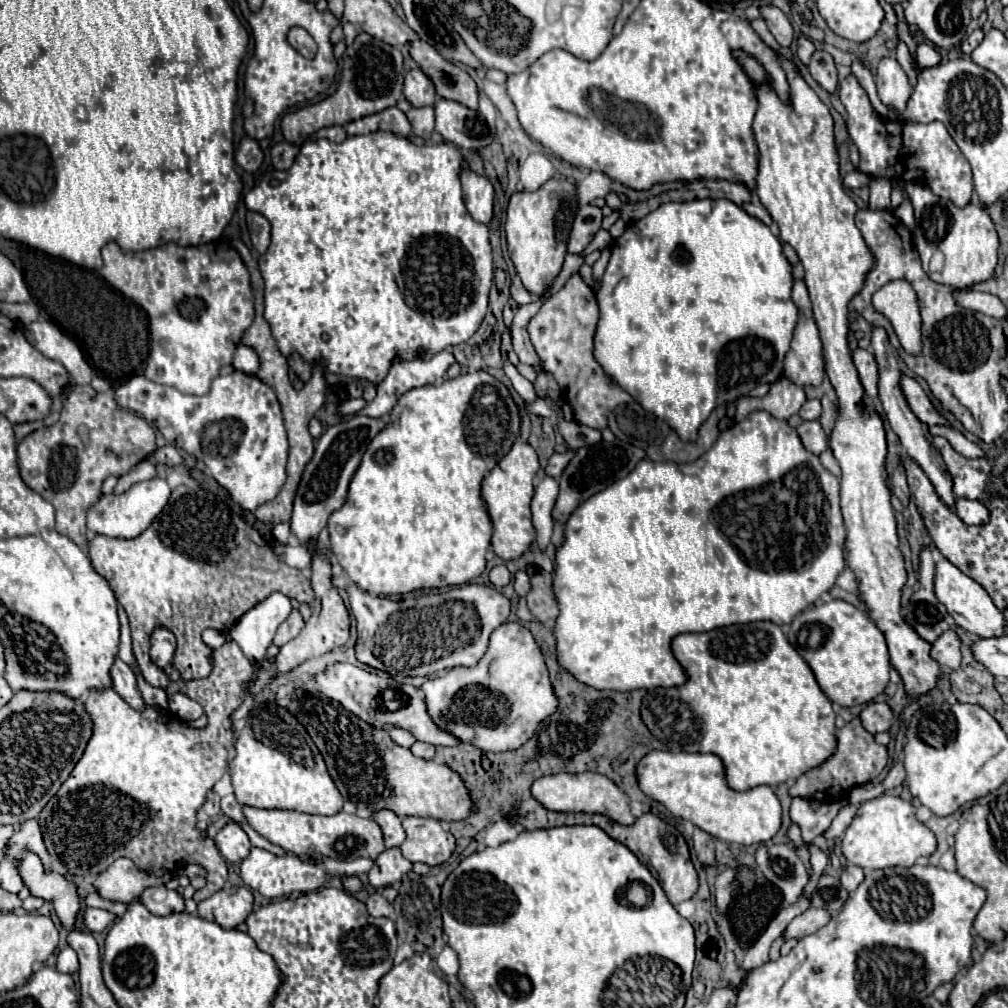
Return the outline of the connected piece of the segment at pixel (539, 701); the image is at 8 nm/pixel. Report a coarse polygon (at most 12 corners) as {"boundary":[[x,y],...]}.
{"boundary":[[506,622],[478,666],[422,690],[442,730],[516,750],[558,710],[540,646]]}

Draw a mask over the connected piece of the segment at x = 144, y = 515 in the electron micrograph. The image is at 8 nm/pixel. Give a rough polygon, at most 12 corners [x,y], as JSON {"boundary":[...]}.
{"boundary":[[162,478],[102,496],[88,510],[88,530],[136,538],[164,510]]}

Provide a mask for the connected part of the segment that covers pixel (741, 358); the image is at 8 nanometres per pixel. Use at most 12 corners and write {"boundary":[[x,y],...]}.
{"boundary":[[730,200],[612,242],[594,356],[698,438],[774,384],[792,264]]}

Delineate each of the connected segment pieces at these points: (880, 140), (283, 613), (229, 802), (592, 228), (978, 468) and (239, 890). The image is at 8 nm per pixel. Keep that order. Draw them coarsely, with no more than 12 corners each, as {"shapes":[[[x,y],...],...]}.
{"shapes":[[[850,74],[846,128],[870,176],[966,206],[972,170],[942,122],[882,120]],[[274,592],[230,630],[248,660],[266,660],[290,598]],[[234,794],[222,798],[222,812],[234,822],[246,822]],[[580,206],[568,252],[580,254],[602,226],[602,210]],[[944,436],[932,446],[954,480],[954,494],[990,500],[992,466],[986,458],[964,458]],[[226,886],[198,904],[198,916],[236,928],[252,914],[246,886]]]}

